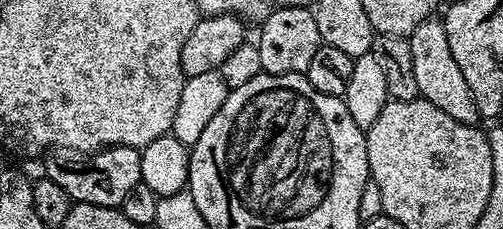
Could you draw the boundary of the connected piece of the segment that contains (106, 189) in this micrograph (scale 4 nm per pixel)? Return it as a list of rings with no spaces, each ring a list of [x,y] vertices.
[[[105,146],[91,154],[52,152],[44,160],[43,177],[54,180],[62,192],[71,196],[73,203],[85,202],[120,208],[126,196],[130,196],[130,188],[141,182],[142,160],[140,150],[134,146]]]

